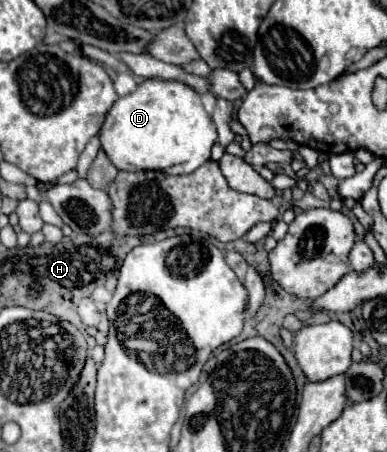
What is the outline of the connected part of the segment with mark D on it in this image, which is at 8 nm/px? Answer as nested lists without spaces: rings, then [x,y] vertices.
[[[158,78],[144,80],[132,94],[118,98],[108,110],[100,130],[102,150],[118,170],[126,172],[132,172],[134,166],[136,170],[190,174],[200,164],[208,162],[214,142],[216,130],[200,96],[184,82]]]

